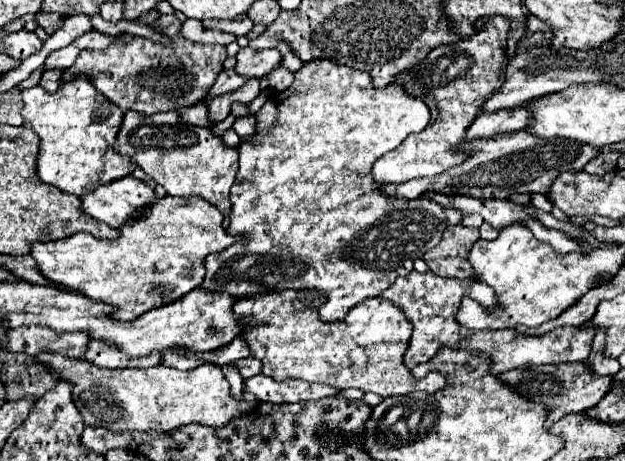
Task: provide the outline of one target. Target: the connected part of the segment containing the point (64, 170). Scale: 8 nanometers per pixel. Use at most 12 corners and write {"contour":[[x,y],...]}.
{"contour":[[85,76],[23,90],[37,174],[85,196],[129,176],[125,112]]}

